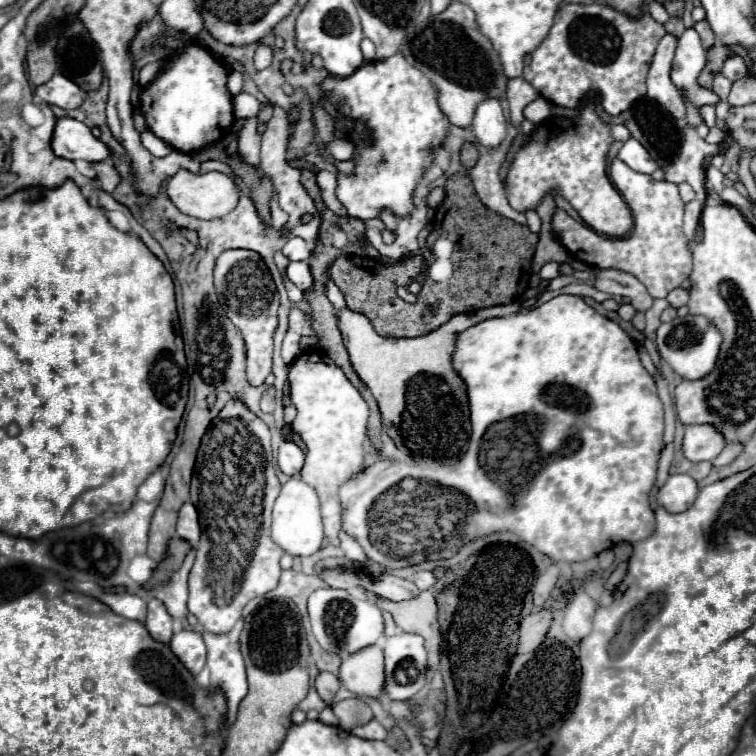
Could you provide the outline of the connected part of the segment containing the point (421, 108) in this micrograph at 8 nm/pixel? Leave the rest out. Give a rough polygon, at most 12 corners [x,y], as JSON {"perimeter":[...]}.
{"perimeter":[[402,55],[320,89],[364,125],[348,215],[414,211],[450,133],[436,87]]}

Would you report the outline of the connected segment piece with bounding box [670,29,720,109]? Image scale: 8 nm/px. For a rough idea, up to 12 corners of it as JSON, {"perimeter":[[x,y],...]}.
{"perimeter":[[694,29],[678,39],[670,79],[698,109],[720,101],[698,83],[706,51]]}

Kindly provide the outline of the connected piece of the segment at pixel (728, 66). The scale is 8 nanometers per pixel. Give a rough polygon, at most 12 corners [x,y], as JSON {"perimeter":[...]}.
{"perimeter":[[742,57],[726,59],[722,75],[730,81],[746,77]]}

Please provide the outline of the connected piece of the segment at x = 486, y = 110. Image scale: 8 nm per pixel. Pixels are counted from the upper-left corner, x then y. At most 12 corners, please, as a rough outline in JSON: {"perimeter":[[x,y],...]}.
{"perimeter":[[498,99],[476,107],[472,131],[490,151],[502,145],[508,121]]}

